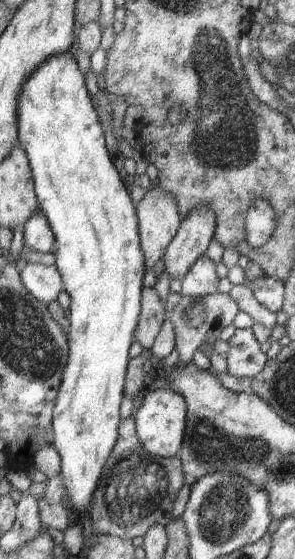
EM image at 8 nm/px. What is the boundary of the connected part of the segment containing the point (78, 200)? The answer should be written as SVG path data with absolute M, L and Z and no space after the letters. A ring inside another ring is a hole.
M67 51L41 62L40 66L37 66L36 70L33 70L33 73L30 73L26 82L23 83L17 107L18 143L23 148L23 151L25 151L25 155L27 155L31 166L34 190L39 200L39 208L41 208L42 213L45 214L55 236L55 243L57 243L57 251L55 251L54 254L56 257L55 267L61 274L64 290L70 295L70 304L68 307L70 313L68 318L70 321L70 331L67 335L69 344L68 358L52 413L52 428L54 433L52 444L60 455L60 474L64 479L66 495L67 499L69 499L69 507L71 507L72 511L74 511L75 508L77 509L76 514L72 513L72 516L74 519L77 519L77 515L85 512L85 510L88 511L88 507L92 502L92 497L97 487L97 482L101 477L103 467L105 467L107 458L118 436L118 425L121 421L119 418L119 407L121 407L121 399L123 399L124 395L126 369L128 361L130 360L129 347L131 347L131 342L135 337L134 333L141 311L140 297L142 289L144 288L141 283L145 275L146 265L144 263L144 253L140 246L140 233L138 231L136 209L133 207L131 197L129 193L127 193L125 185L121 182L121 177L107 151L105 134L100 122L99 113L92 104L92 97L86 86L86 76L81 74L73 51Z

